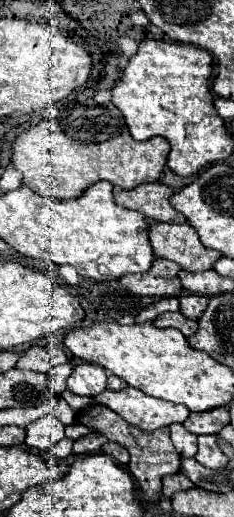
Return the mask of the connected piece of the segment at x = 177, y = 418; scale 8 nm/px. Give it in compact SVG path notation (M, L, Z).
M125 387L121 391L105 389L95 397L95 401L99 405L109 407L129 425L139 427L143 431L157 431L171 423L183 423L189 417L187 407L149 397L135 387Z

